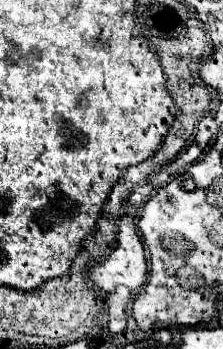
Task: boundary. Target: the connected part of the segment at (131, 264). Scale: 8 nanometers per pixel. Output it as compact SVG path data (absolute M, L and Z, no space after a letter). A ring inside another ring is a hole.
M125 216L123 222L119 222L115 248L89 268L89 278L105 293L115 286L127 286L133 291L141 289L147 278L147 264L133 216Z

